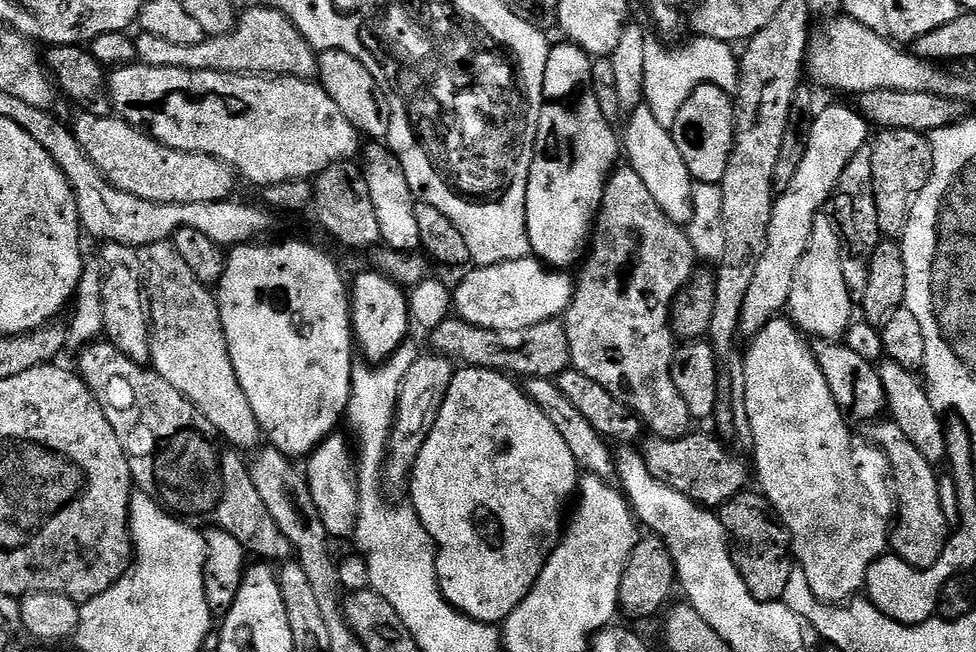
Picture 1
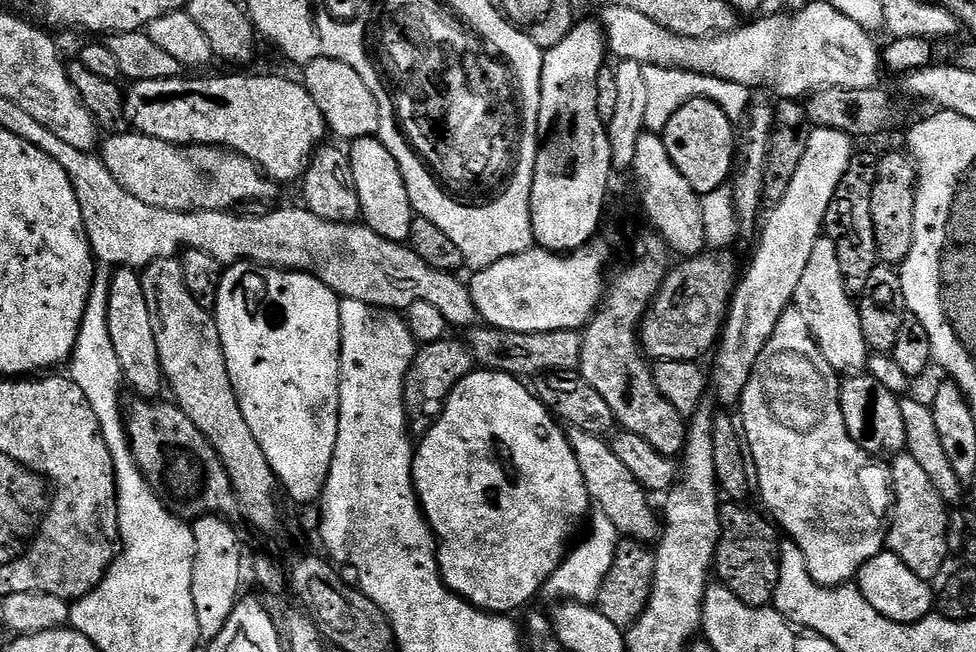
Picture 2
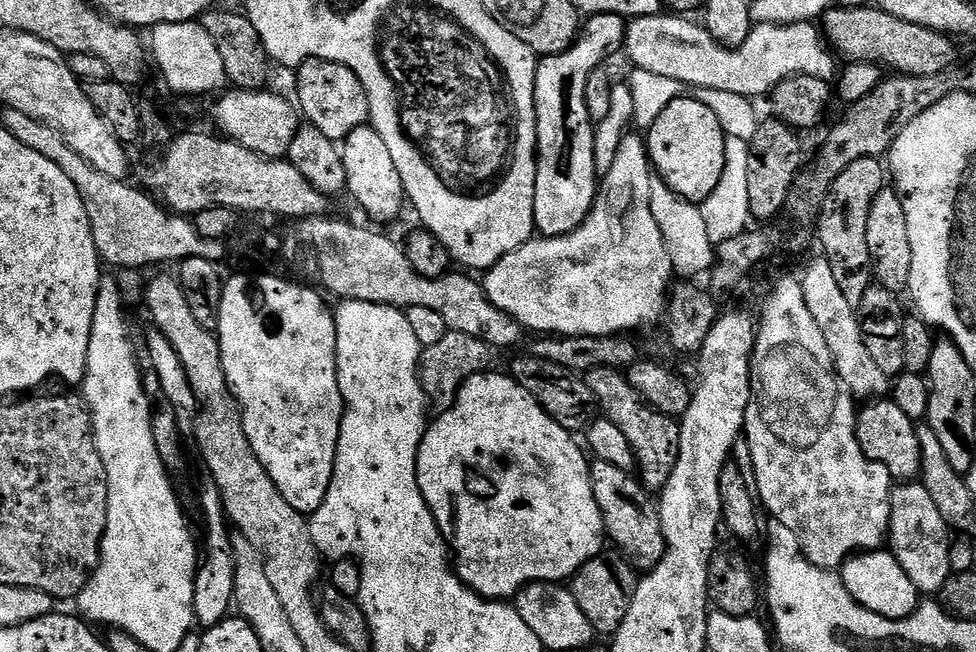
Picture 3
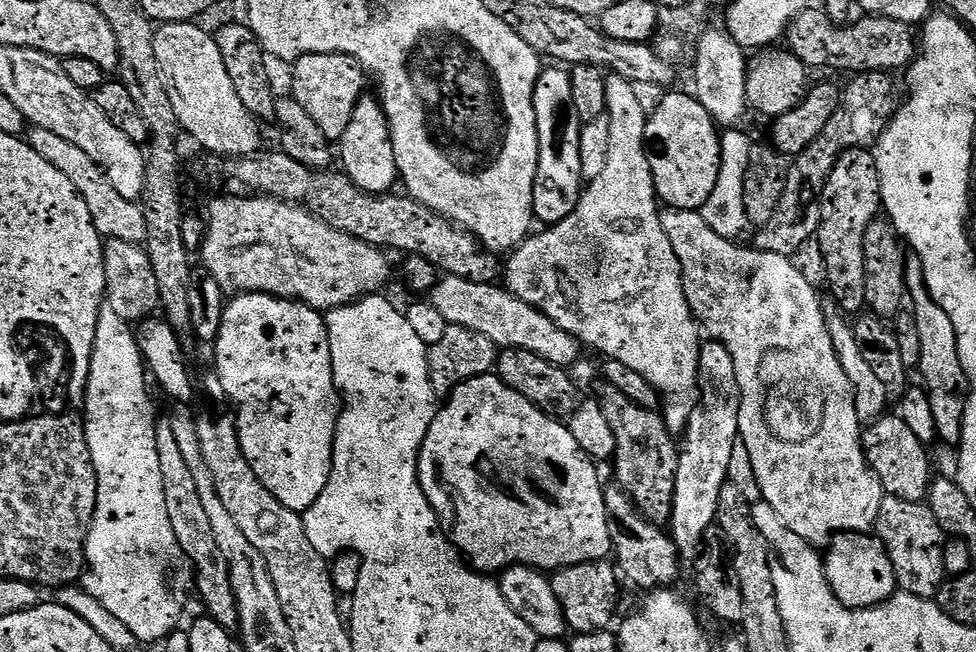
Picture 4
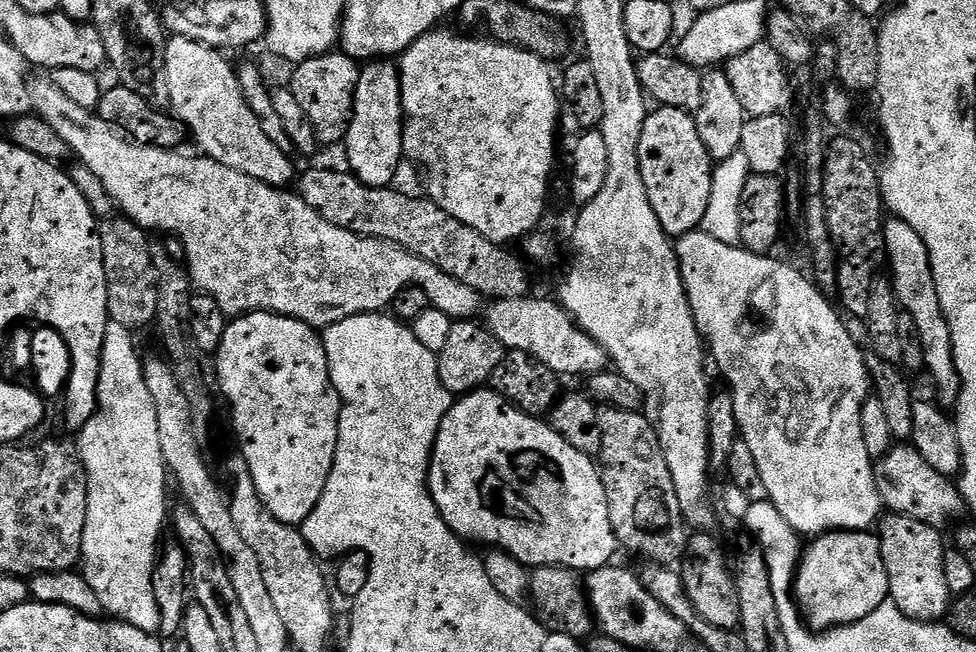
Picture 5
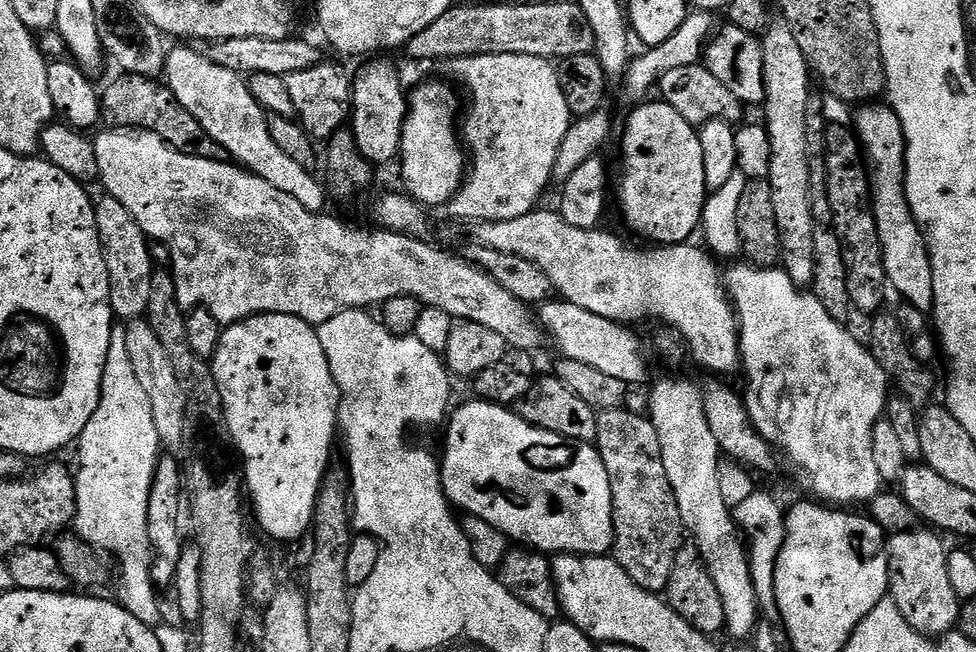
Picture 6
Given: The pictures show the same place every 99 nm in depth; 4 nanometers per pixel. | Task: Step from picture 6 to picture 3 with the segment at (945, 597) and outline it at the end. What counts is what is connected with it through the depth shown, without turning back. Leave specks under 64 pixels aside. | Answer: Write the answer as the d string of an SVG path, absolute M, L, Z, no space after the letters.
M900 482L890 492L890 518L888 520L887 547L893 558L906 570L906 578L914 582L917 592L921 594L939 593L940 587L952 575L950 564L950 529L942 518L934 498L922 482Z

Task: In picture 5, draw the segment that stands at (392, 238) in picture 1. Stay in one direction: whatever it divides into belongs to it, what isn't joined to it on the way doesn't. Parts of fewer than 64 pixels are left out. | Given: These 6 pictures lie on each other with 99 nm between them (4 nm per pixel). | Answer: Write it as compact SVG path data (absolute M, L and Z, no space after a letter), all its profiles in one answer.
M377 58L361 68L355 87L354 110L344 139L346 156L353 175L366 185L389 187L403 161L404 107L401 100L399 67L390 60Z

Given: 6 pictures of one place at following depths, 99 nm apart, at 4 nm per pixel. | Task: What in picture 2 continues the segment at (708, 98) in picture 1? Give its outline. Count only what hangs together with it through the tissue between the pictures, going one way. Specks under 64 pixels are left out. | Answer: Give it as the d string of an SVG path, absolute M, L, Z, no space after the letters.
M694 99L686 101L662 130L670 162L678 166L678 174L690 182L697 194L713 192L729 183L738 151L738 136L732 129L734 124L714 101Z

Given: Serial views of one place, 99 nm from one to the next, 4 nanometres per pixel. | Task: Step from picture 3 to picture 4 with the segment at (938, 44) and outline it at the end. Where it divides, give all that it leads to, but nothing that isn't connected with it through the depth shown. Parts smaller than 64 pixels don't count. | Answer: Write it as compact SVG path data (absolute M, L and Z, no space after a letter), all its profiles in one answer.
M810 6L802 14L798 14L798 18L794 18L790 22L786 33L787 51L793 56L797 56L809 70L816 68L825 68L828 72L848 72L847 74L859 74L861 72L886 72L896 74L907 69L908 65L916 59L918 55L918 36L913 25L903 24L902 22L894 22L894 18L886 18L885 16L865 15L864 20L853 19L851 22L840 27L830 22L827 14L824 13L823 7Z

